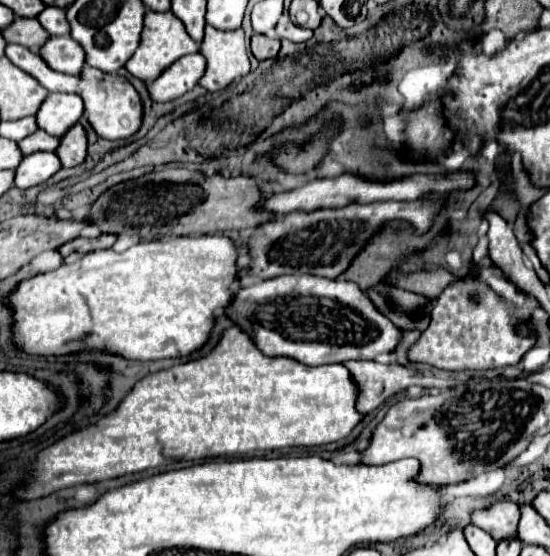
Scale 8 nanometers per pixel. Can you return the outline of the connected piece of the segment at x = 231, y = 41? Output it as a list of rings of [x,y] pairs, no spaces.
[[[207,24],[199,54],[207,56],[207,70],[197,84],[209,92],[229,86],[235,78],[243,78],[251,70],[243,28],[223,32]]]

